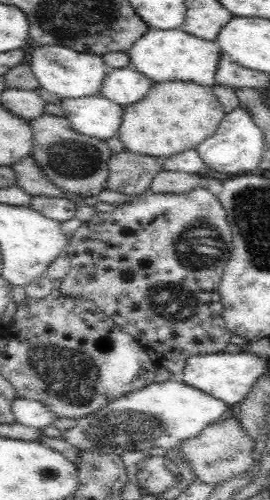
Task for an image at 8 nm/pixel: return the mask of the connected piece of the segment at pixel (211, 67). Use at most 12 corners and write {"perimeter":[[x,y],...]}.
{"perimeter":[[182,29],[149,30],[128,49],[153,82],[213,87],[221,49]]}

